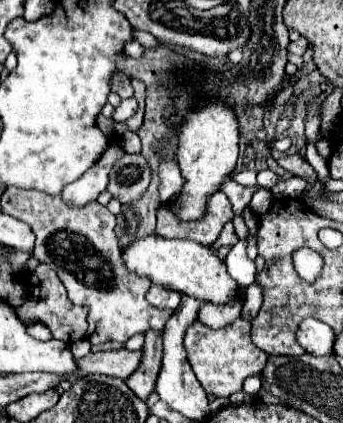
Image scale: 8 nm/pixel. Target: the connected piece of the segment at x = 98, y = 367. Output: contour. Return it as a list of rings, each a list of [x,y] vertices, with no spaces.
[[[118,348],[118,350],[88,354],[82,358],[82,368],[78,368],[78,372],[74,376],[68,376],[68,380],[86,376],[86,374],[96,374],[96,372],[106,374],[106,376],[118,376],[118,378],[126,380],[140,366],[142,352],[144,352],[144,348],[140,348],[140,350]]]

